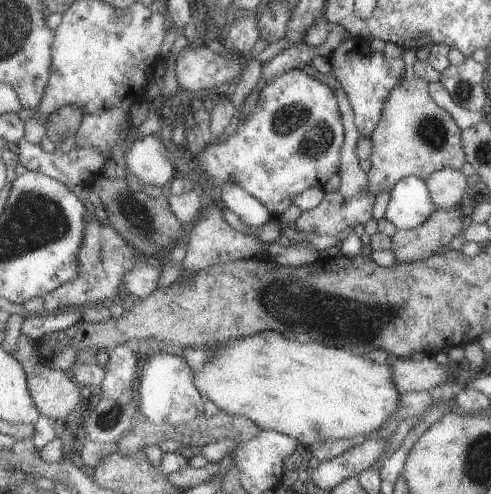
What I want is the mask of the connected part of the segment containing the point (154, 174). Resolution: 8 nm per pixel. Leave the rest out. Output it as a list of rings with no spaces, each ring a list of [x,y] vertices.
[[[158,134],[135,140],[124,160],[129,174],[134,174],[139,184],[162,187],[175,178],[173,154],[163,145]]]

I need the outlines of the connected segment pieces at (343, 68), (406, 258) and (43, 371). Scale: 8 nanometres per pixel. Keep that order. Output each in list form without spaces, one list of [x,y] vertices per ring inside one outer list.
[[[387,43],[381,52],[370,52],[366,55],[360,54],[357,50],[341,48],[337,48],[329,54],[328,62],[331,71],[343,86],[343,90],[347,92],[357,128],[363,136],[371,137],[375,128],[380,124],[385,100],[388,100],[392,92],[404,80],[403,76],[406,75],[408,61],[408,54],[393,43]]]
[[[461,205],[453,208],[437,208],[431,218],[420,227],[398,229],[392,238],[392,249],[397,263],[411,264],[429,260],[448,248],[449,242],[463,232],[463,212]]]
[[[37,366],[36,371],[28,376],[28,387],[41,416],[52,418],[54,421],[67,418],[82,401],[81,386],[76,380],[71,378],[67,371],[62,372],[52,367]]]

